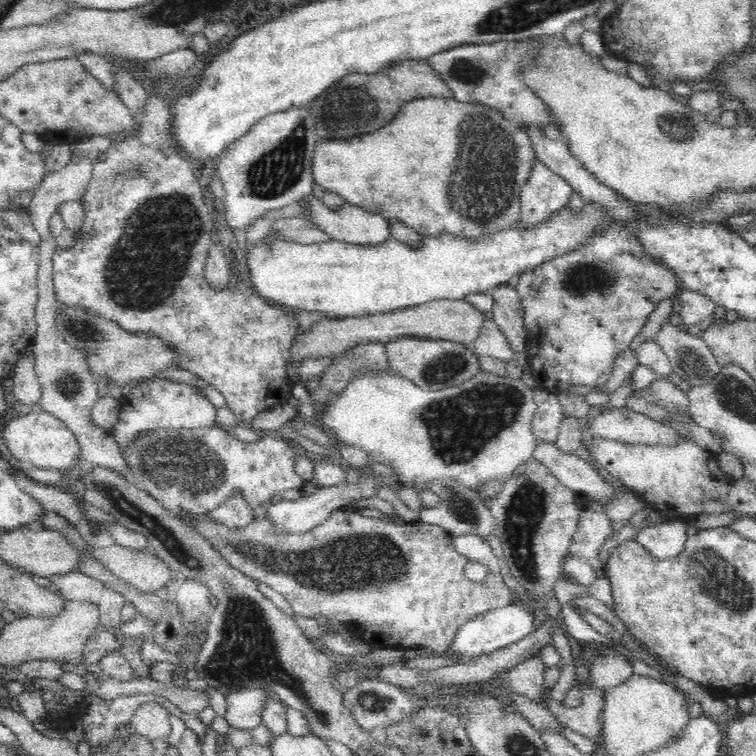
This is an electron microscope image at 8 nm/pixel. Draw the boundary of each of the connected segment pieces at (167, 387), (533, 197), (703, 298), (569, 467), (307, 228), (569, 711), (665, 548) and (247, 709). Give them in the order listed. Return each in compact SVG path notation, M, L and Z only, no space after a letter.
M152 379L150 382L140 383L133 387L128 395L120 398L122 408L118 422L109 432L116 440L121 451L127 445L134 445L135 441L149 431L159 429L191 430L216 426L217 409L202 397L196 386L177 384L165 379Z
M538 158L532 173L520 192L520 218L523 228L538 228L566 206L572 196L572 187L562 177L550 171Z
M682 288L678 298L681 304L678 315L683 326L708 323L715 308L715 304L708 296Z
M538 442L532 458L546 465L564 486L575 492L580 501L594 499L602 505L611 502L614 487L584 458L558 450L556 442Z
M306 217L282 218L273 223L270 230L280 231L287 240L302 244L318 244L333 240L328 233L316 227L314 221L308 221Z
M588 681L578 682L582 692L582 704L574 708L560 705L553 699L549 691L542 694L545 707L557 720L570 730L578 732L589 739L600 739L602 730L602 711L605 703L604 693L592 688Z
M679 519L667 520L654 526L641 526L634 539L654 558L664 560L674 558L685 547L686 523Z
M248 688L230 692L227 699L227 709L223 718L236 730L252 730L261 724L263 704L272 698L261 688Z

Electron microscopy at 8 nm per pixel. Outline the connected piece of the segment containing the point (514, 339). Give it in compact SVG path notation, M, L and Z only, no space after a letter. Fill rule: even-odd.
M500 285L490 293L494 297L492 306L493 321L508 339L516 354L525 352L526 327L524 327L524 309L518 296L516 285Z

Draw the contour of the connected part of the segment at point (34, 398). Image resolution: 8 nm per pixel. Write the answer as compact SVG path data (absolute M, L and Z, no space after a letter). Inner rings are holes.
M28 345L22 352L18 365L12 372L14 381L13 395L18 403L23 405L39 404L42 397L40 382L38 381L35 369L35 358L32 345Z

